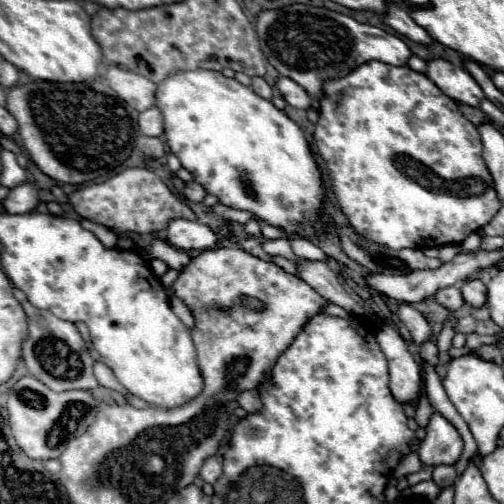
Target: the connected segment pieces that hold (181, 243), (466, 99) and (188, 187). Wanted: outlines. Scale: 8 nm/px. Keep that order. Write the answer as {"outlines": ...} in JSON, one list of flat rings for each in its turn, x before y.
{"outlines":[[[171,220,167,228,167,242,179,250,209,250,217,244,217,232,209,226,191,220]],[[431,60,427,62,425,76,451,100,467,104,467,106,479,106,481,98,485,96,479,84,473,80,473,76,459,66,453,66,447,60]],[[189,182,189,184,185,184,185,188,183,188,183,196,189,200,189,202,201,202,203,198,205,198,205,190,203,190,203,186,199,186,197,182]]]}

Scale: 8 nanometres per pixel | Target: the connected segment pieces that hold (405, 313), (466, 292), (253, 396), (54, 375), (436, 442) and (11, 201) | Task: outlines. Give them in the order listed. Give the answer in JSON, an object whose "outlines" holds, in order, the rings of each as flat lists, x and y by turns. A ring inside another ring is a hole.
{"outlines":[[[401,304,397,308,397,316,407,326,407,330,411,332,411,336,413,336,415,342,427,342,431,338,431,324,415,308,411,308,407,304]],[[479,278,463,282,461,284,461,294,463,294,465,304,469,304,471,308,481,308,487,302,487,288]],[[243,392,243,394,239,394,237,402,241,404,241,408,243,408,247,414,257,414,257,412,261,410,261,406,263,406,257,392]],[[23,302,25,314,35,320,29,322,29,338,23,342,23,360,31,376,35,376,39,382,43,382,47,388,55,392,63,390,93,390,97,388,97,380,93,376,93,358,85,346,85,340,77,332,73,322,59,320,49,310,39,310,31,302]],[[435,412,425,432,427,436,417,450,425,466,455,464,459,460,461,450,463,450,463,440,451,422,447,422,441,414]],[[31,182,11,188,7,198,3,200,3,208,7,210,7,214,27,214,33,212,37,204,39,204,39,192]]]}

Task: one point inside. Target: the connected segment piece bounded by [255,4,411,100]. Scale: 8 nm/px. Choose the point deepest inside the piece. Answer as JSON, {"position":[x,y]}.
{"position":[310,45]}

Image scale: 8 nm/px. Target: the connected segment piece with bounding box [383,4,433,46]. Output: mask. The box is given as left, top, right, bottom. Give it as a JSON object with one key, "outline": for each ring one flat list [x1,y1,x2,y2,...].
{"outline":[[389,4,389,10,387,14,383,16,385,24,389,24,393,30,397,30,401,36,417,42,417,44,423,44,423,46,429,46,433,42,433,38,427,34,427,30,423,30,411,16,409,12,401,6,401,4]]}

